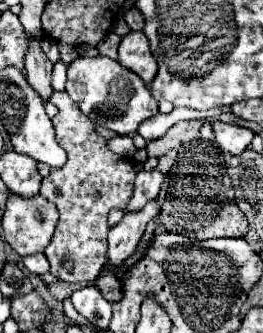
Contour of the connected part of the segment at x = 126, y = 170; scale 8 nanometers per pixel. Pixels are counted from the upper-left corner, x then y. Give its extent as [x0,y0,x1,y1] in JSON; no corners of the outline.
[40,90,134,282]

